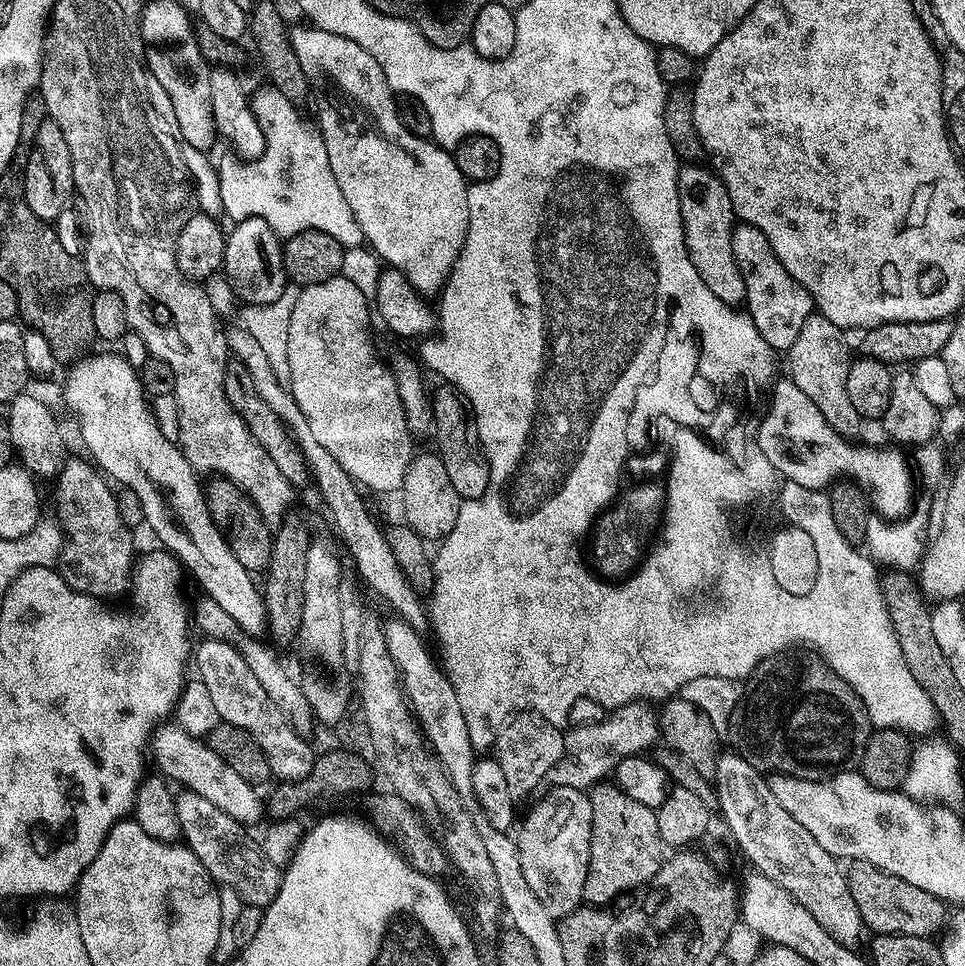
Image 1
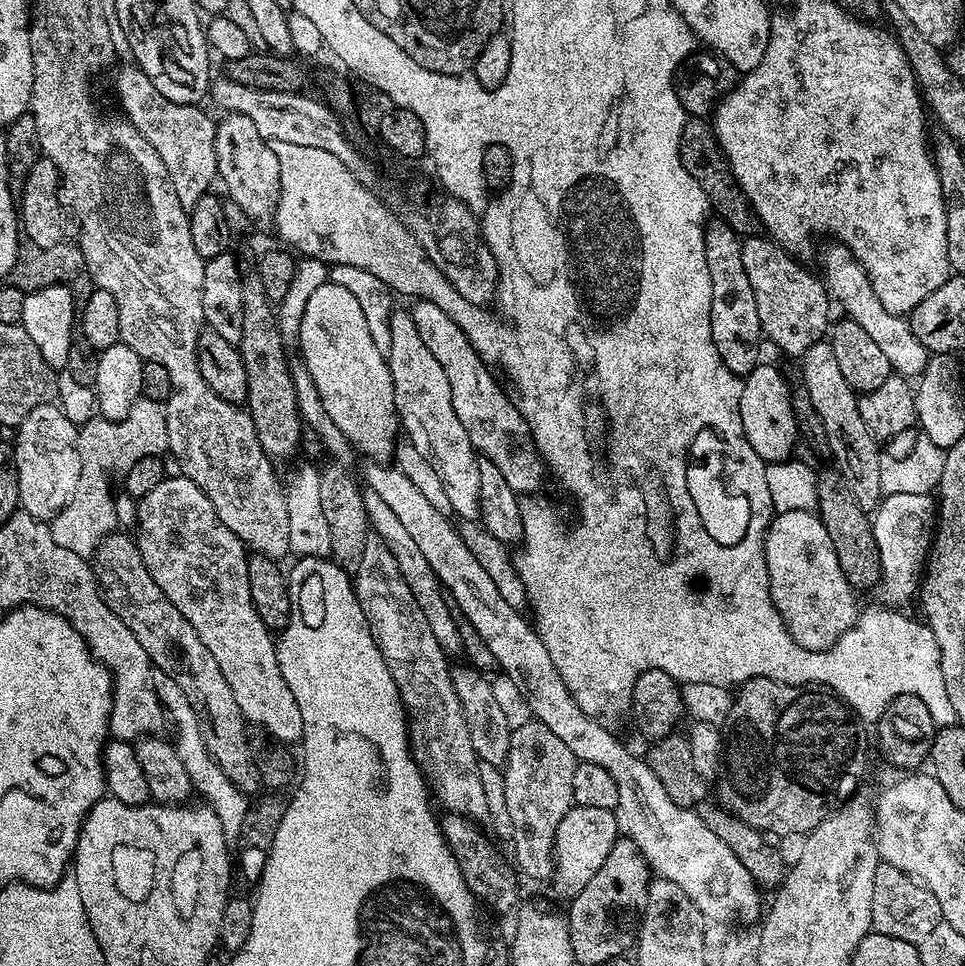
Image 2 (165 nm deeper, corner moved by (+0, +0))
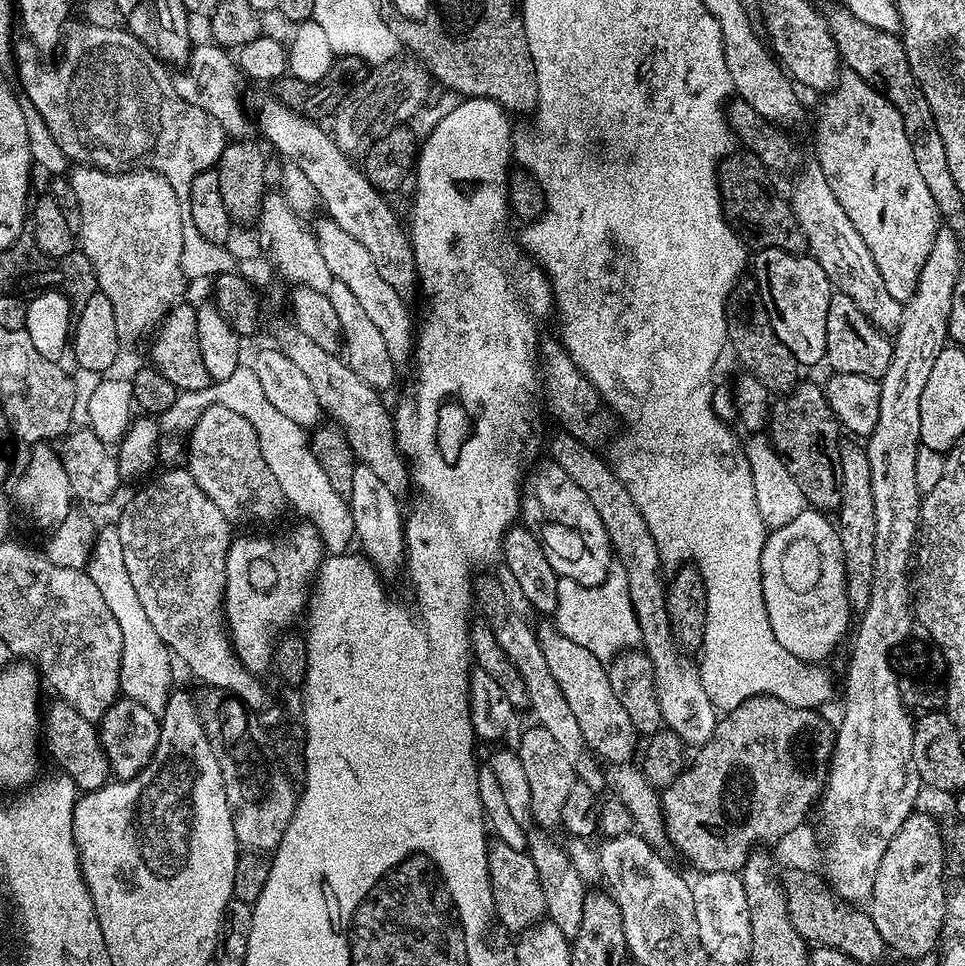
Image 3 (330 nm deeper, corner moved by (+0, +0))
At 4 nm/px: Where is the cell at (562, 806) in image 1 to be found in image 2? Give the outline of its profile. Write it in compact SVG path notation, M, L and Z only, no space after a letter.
M575 805L558 822L558 830L552 847L552 859L554 867L550 877L550 884L556 887L556 892L565 898L576 896L594 878L598 866L606 862L606 854L610 852L610 846L618 838L616 826L616 814L613 809L600 809L598 806Z

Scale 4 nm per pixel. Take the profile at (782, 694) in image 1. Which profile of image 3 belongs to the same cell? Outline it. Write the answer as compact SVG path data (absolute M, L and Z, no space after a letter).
M755 696L750 698L738 706L734 710L723 713L717 719L716 729L710 738L710 742L706 742L699 749L700 752L696 756L696 761L689 763L684 771L680 772L662 792L662 815L664 818L664 831L667 839L672 840L672 844L697 868L697 873L706 873L710 871L730 871L739 873L745 862L753 851L761 846L775 846L784 834L793 830L794 827L805 823L809 819L807 817L812 812L812 807L817 807L818 801L823 797L825 787L828 783L828 769L832 762L832 751L836 746L836 733L833 725L828 725L826 721L820 717L821 713L815 708L799 708L798 706L790 706L786 702L774 698L773 696Z

